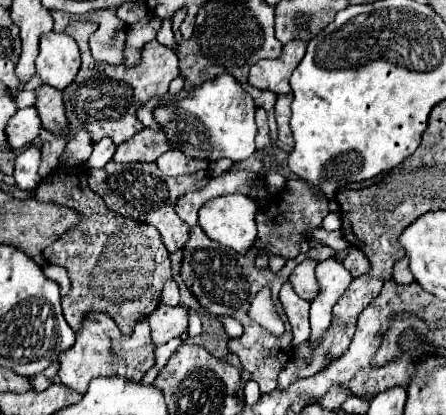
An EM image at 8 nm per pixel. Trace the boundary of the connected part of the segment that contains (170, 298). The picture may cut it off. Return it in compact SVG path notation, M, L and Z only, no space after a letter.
M168 280L164 284L164 290L162 290L162 304L168 304L168 306L176 306L180 302L180 288L174 280Z

